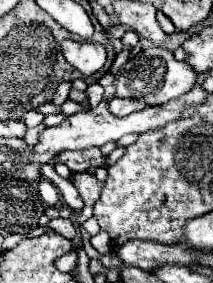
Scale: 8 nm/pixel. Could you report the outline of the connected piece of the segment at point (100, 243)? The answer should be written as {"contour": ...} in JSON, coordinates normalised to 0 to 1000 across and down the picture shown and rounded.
{"contour":[[[465,820],[465,827],[437,834],[418,855],[427,855],[427,869],[437,869],[465,898],[512,898],[512,890],[521,890],[521,855],[512,855],[502,820]]]}

